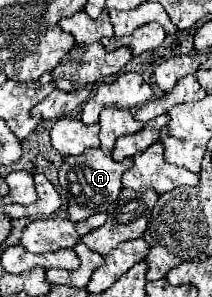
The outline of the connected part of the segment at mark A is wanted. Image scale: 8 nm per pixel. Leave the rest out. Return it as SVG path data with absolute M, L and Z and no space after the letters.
M87 149L77 157L65 157L59 169L59 185L61 193L67 199L67 213L71 221L85 221L95 213L105 213L109 205L119 197L121 191L121 175L133 167L133 159L113 161L111 155L103 153L103 149Z

